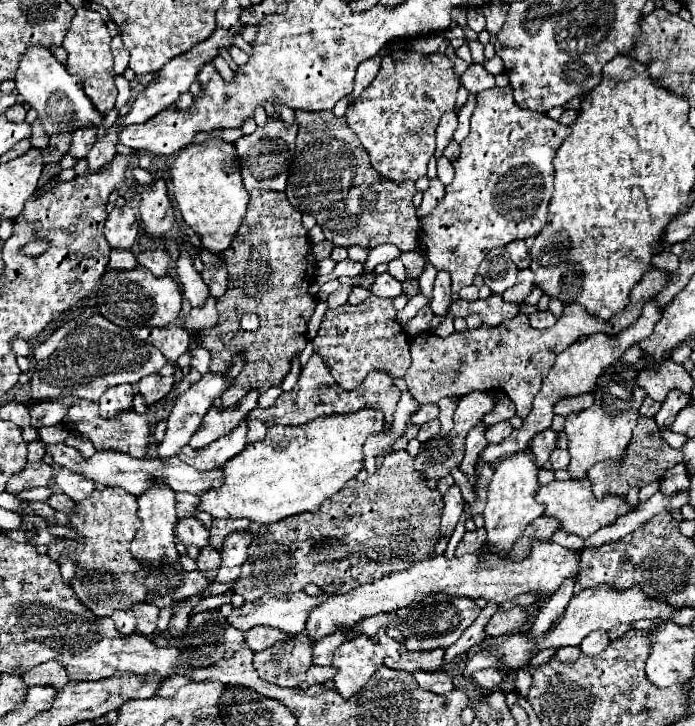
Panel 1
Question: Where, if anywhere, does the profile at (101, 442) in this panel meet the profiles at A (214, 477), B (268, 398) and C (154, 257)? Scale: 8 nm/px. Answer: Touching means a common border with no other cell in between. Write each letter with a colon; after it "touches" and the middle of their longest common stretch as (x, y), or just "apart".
A: touches (123, 454)
B: apart
C: apart

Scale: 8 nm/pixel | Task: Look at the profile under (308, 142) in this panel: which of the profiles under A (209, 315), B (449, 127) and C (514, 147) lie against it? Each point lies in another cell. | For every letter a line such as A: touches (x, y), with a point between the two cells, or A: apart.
A: apart
B: apart
C: touches (419, 233)

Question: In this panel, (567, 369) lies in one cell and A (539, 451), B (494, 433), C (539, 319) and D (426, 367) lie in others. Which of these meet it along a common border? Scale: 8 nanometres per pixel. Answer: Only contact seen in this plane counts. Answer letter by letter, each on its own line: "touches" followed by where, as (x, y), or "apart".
A: touches (537, 434)
B: touches (501, 440)
C: apart
D: touches (579, 339)

